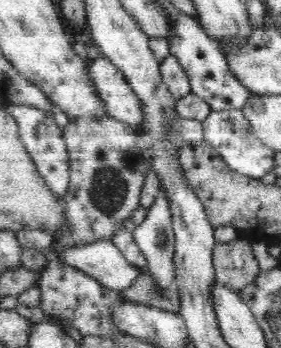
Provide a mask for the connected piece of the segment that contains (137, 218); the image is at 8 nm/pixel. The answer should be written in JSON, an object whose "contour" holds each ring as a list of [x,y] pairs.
{"contour":[[[140,205],[131,213],[129,219],[125,219],[125,221],[119,225],[117,233],[115,233],[111,239],[115,246],[121,250],[123,256],[127,258],[127,261],[129,261],[132,266],[137,266],[141,269],[147,269],[148,263],[141,248],[136,244],[132,231],[135,231],[138,224],[145,219],[147,212],[148,209]]]}

